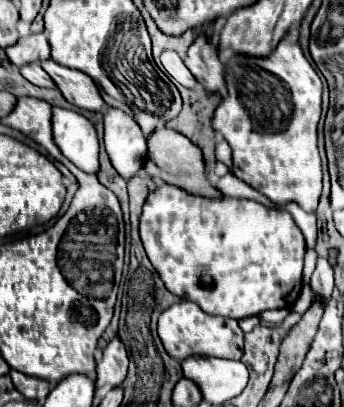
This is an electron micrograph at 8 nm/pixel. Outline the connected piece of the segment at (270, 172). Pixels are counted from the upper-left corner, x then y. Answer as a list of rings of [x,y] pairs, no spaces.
[[[285,39],[279,43],[279,47],[263,59],[253,59],[253,57],[245,57],[245,55],[231,55],[225,67],[225,83],[227,83],[227,95],[223,97],[221,105],[215,111],[213,117],[213,129],[219,131],[225,141],[229,143],[231,151],[233,151],[233,173],[243,179],[245,183],[249,183],[253,189],[257,189],[259,193],[267,195],[269,199],[273,199],[275,203],[287,203],[287,201],[297,201],[305,211],[315,211],[317,209],[317,201],[321,195],[321,159],[319,159],[319,151],[317,151],[317,123],[321,117],[321,79],[315,73],[315,69],[309,65],[309,61],[305,59],[299,43],[287,43]]]

